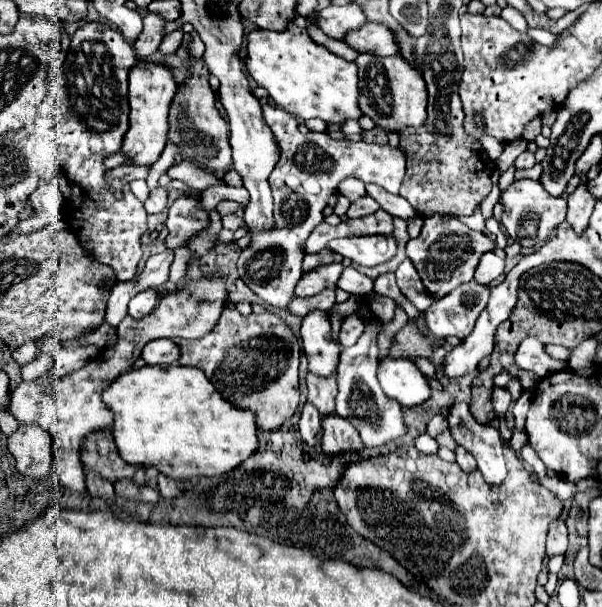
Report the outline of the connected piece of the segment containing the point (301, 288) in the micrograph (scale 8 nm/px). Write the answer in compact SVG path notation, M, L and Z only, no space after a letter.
M331 263L331 265L319 265L319 267L303 273L303 277L299 279L299 283L295 287L295 295L311 297L311 295L321 293L327 287L335 287L341 271L343 271L341 263Z

